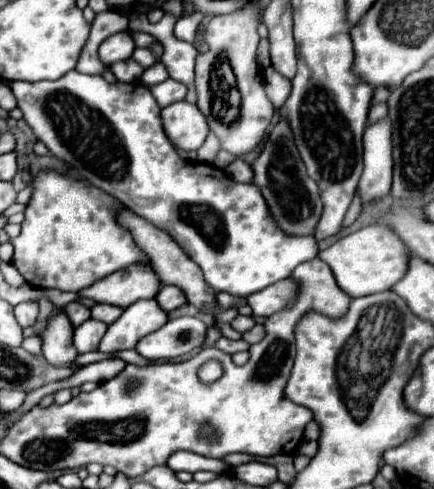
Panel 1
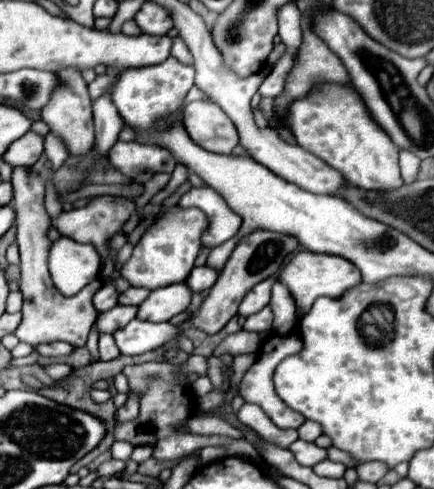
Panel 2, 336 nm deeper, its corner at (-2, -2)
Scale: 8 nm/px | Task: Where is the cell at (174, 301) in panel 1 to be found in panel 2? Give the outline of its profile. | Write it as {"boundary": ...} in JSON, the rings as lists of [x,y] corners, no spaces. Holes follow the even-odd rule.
{"boundary":[[[202,265],[202,267],[194,267],[192,269],[192,273],[186,279],[186,285],[190,287],[192,293],[200,293],[200,291],[210,289],[216,279],[218,279],[218,273],[214,269]]]}

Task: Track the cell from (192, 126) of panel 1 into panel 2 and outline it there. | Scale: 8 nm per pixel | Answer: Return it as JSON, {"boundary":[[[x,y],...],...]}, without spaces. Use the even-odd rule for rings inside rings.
{"boundary":[[[194,101],[184,107],[184,127],[194,143],[212,153],[230,153],[238,145],[238,133],[230,117],[210,101]]]}

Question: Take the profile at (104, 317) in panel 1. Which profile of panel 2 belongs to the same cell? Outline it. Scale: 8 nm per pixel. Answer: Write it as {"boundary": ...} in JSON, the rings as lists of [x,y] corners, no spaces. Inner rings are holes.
{"boundary":[[[130,287],[128,291],[124,291],[122,295],[120,295],[120,299],[118,299],[118,303],[120,305],[140,305],[146,297],[148,297],[148,289],[138,289],[138,287]]]}

